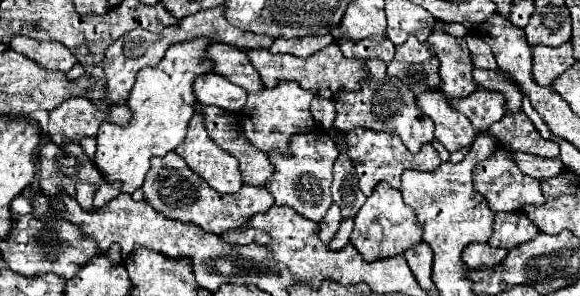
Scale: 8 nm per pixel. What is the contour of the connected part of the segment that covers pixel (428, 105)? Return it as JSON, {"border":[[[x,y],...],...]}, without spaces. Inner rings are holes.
{"border":[[[425,92],[417,96],[419,108],[435,122],[435,138],[449,150],[457,152],[465,146],[471,146],[477,138],[475,128],[469,118],[449,106],[443,92]]]}

